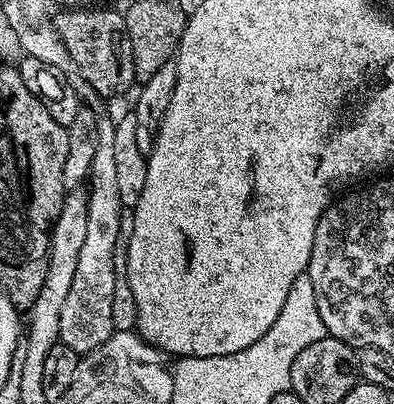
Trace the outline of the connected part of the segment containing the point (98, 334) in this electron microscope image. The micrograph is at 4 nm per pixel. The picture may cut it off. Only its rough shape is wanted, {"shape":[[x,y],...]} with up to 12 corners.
{"shape":[[98,118],[88,231],[58,340],[85,355],[115,332],[114,121]]}

